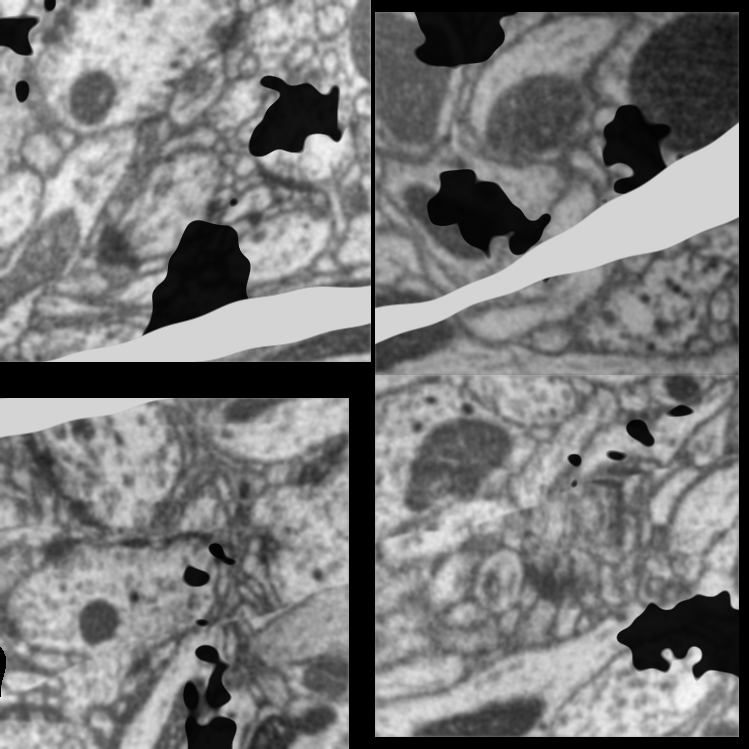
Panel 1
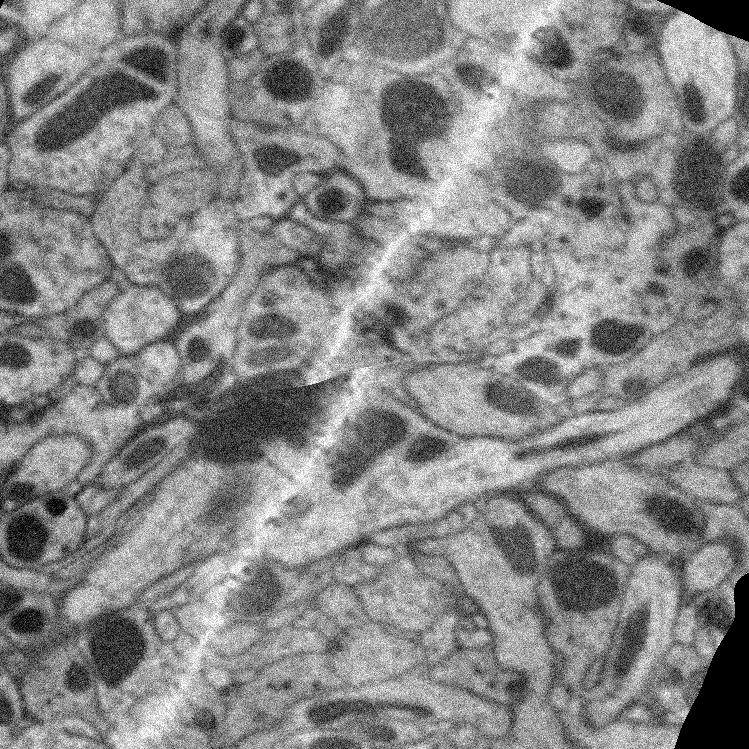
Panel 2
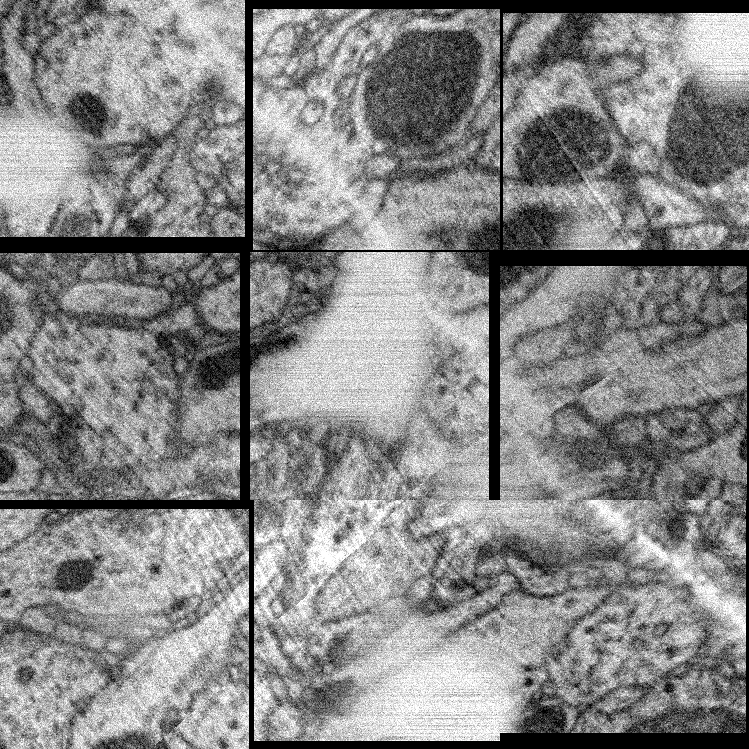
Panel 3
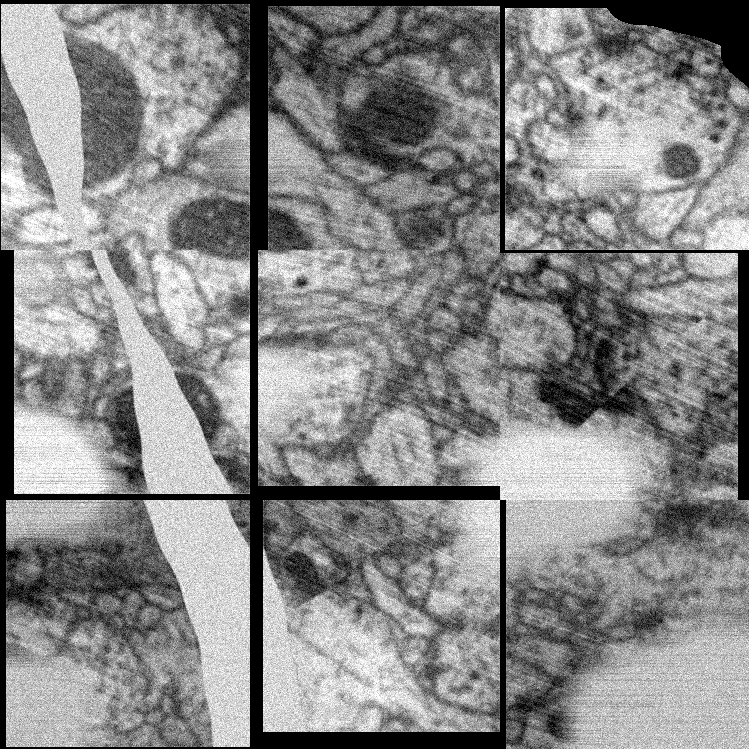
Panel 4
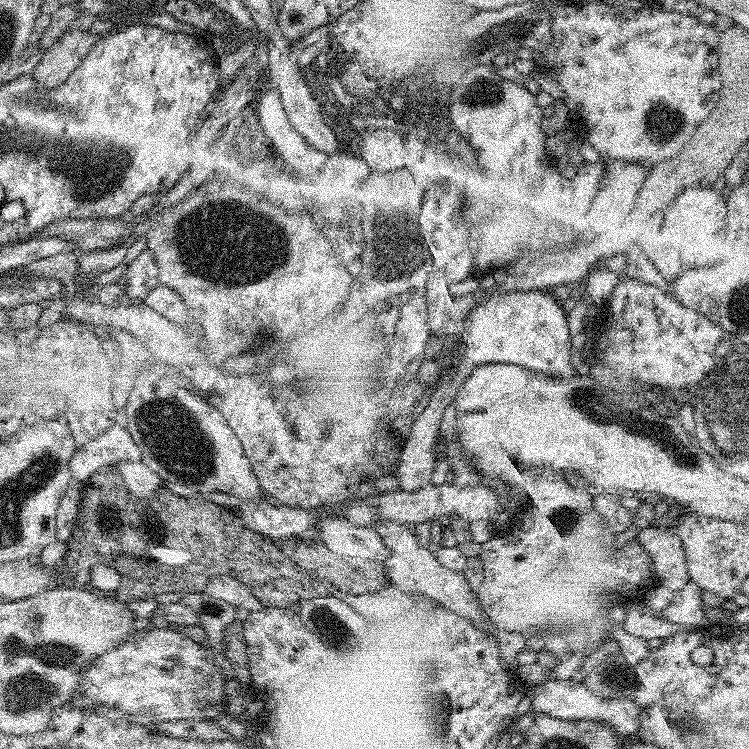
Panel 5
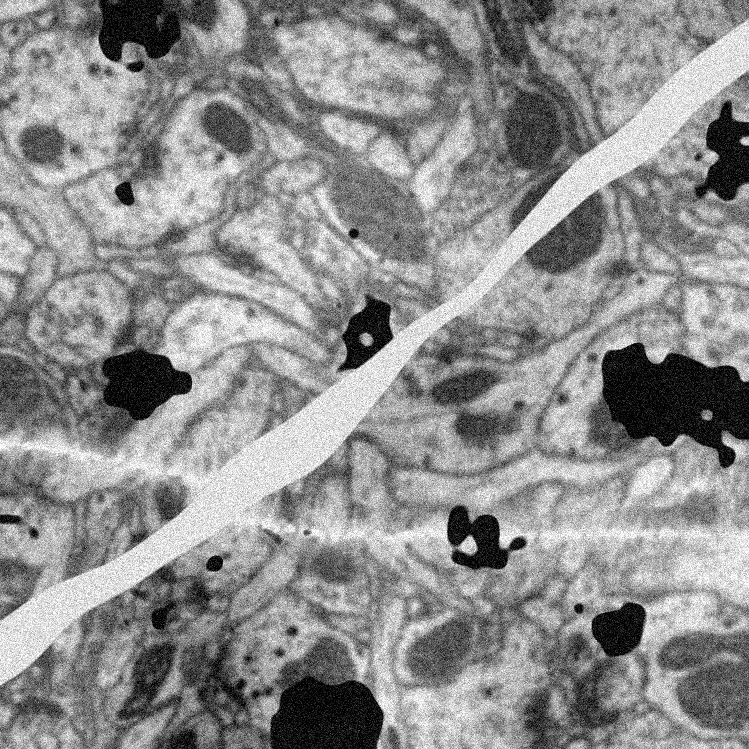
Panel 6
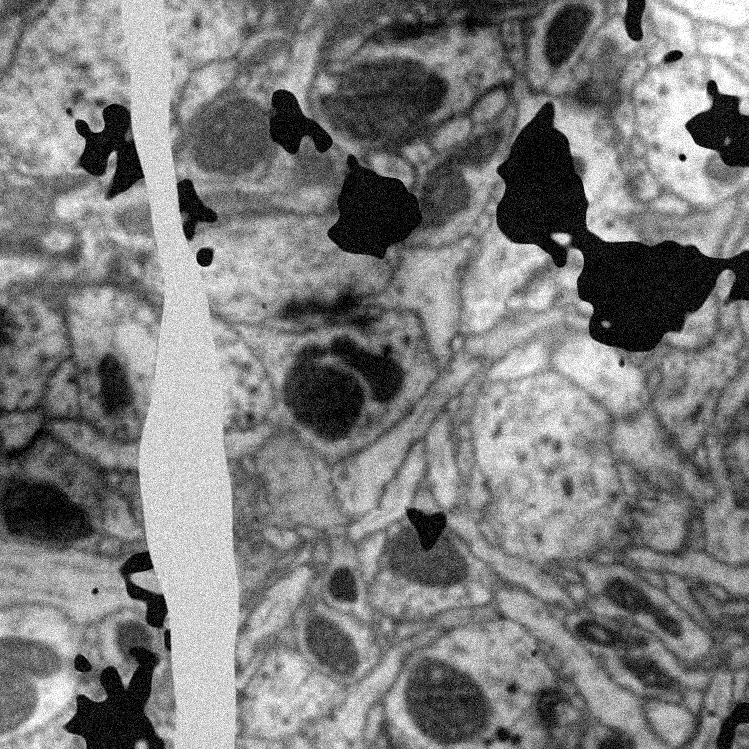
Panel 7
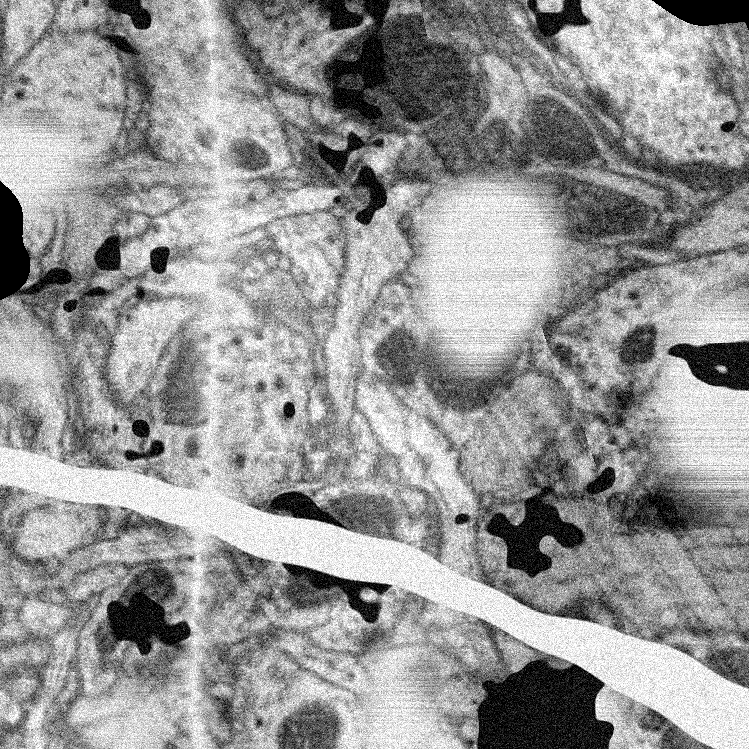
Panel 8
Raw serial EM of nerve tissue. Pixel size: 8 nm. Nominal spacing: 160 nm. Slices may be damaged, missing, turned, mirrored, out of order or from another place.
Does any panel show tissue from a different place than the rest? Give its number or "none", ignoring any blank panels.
2

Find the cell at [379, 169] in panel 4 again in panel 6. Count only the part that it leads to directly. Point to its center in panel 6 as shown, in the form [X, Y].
[387, 155]

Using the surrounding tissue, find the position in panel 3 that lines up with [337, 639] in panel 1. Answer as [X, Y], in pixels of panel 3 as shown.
[363, 605]

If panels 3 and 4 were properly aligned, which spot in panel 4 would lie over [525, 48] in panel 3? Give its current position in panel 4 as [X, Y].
[288, 86]

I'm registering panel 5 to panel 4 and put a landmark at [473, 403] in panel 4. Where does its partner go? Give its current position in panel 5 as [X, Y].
[443, 460]

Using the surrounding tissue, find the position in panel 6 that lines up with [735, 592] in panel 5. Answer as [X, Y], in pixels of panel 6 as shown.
[1, 608]

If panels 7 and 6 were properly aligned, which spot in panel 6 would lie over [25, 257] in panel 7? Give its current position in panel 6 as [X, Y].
[743, 255]

